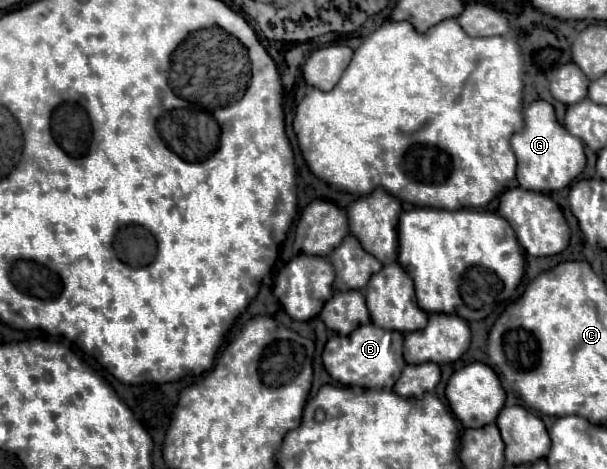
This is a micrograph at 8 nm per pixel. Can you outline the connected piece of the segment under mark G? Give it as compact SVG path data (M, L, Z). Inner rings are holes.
M545 100L531 102L525 110L525 130L511 138L511 148L517 158L517 182L525 190L555 192L569 186L585 168L585 148L581 140L569 134L555 116L555 108Z

